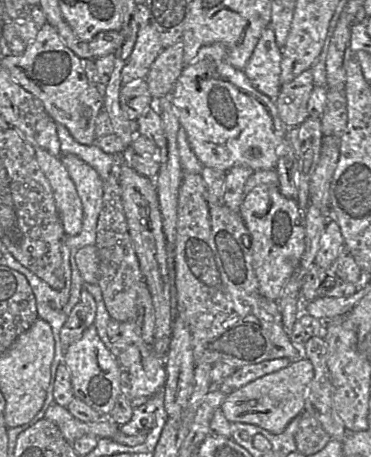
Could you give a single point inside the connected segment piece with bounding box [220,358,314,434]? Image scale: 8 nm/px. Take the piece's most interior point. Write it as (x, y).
(271, 402)

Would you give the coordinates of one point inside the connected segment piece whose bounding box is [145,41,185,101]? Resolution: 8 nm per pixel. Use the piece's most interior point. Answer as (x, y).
(165, 70)

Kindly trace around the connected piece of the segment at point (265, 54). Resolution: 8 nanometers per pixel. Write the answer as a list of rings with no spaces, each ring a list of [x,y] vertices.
[[[266,28],[243,72],[262,94],[275,100],[281,91],[282,49],[278,47],[273,30]]]

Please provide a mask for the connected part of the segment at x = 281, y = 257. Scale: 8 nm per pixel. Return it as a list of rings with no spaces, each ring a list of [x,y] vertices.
[[[259,186],[243,198],[240,215],[250,236],[253,270],[260,293],[276,302],[305,249],[305,227],[296,201],[284,197],[277,187]]]

